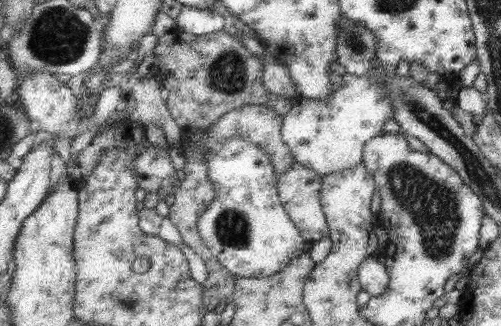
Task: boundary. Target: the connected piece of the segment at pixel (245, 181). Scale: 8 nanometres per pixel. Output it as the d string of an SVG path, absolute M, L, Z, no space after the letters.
M230 137L216 141L206 151L206 177L214 190L216 197L210 201L208 208L200 214L196 229L203 238L203 244L210 250L223 269L235 277L264 278L275 275L287 267L294 259L306 251L307 243L303 240L299 229L283 208L279 200L278 180L268 161L268 155L258 147L258 143Z

